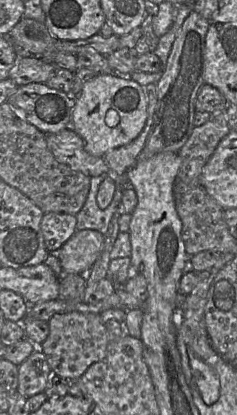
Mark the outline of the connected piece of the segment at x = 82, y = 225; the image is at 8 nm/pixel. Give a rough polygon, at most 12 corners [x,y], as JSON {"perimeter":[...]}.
{"perimeter":[[108,173],[91,177],[90,189],[75,215],[77,230],[106,235],[119,210],[122,186],[116,183],[111,203],[97,204],[100,184]]}

